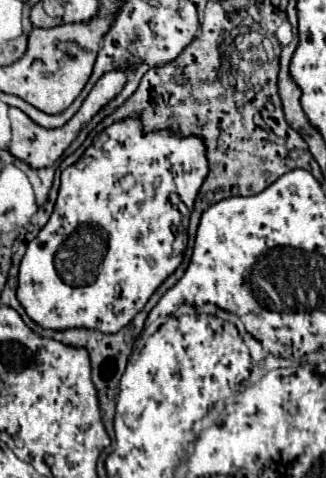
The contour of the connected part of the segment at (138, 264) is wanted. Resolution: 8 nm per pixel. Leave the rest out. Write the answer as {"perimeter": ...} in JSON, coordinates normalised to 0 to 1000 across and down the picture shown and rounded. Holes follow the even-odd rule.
{"perimeter":[[[405,245],[405,249],[387,249],[387,253],[368,253],[368,257],[350,257],[350,262],[337,262],[331,270],[319,270],[313,274],[313,282],[307,282],[307,299],[294,295],[276,312],[264,312],[264,320],[245,328],[245,337],[233,341],[233,345],[221,345],[221,349],[202,349],[196,358],[190,358],[190,383],[184,383],[184,400],[178,400],[178,416],[172,416],[172,433],[166,433],[166,441],[160,441],[160,450],[153,450],[153,458],[147,458],[147,467],[123,479],[123,487],[86,508],[86,521],[80,521],[80,533],[74,533],[74,542],[67,542],[67,550],[61,550],[61,575],[55,575],[55,630],[67,634],[67,642],[80,646],[80,659],[98,667],[98,672],[110,672],[129,688],[160,688],[160,692],[202,692],[202,688],[221,688],[221,684],[258,684],[258,688],[294,688],[294,692],[319,692],[319,697],[362,697],[368,688],[380,688],[429,651],[436,651],[436,642],[454,634],[454,626],[466,621],[466,613],[479,609],[479,600],[491,600],[497,596],[497,588],[515,579],[515,575],[528,575],[534,567],[540,567],[540,559],[558,550],[558,529],[552,533],[534,533],[534,504],[540,504],[540,483],[546,479],[564,479],[564,475],[577,475],[577,441],[589,441],[589,429],[595,429],[595,416],[601,416],[601,404],[607,404],[607,395],[613,395],[613,387],[620,387],[620,379],[626,379],[626,370],[638,366],[638,337],[632,337],[632,324],[626,324],[626,299],[620,299],[620,291],[607,291],[607,287],[571,287],[571,291],[558,291],[558,287],[540,287],[540,282],[528,282],[521,274],[485,274],[485,278],[454,278],[454,282],[436,282],[436,262],[429,262],[429,253],[417,249],[417,245]],[[521,404],[540,404],[552,416],[558,416],[558,425],[577,433],[577,441],[571,446],[552,446],[521,421],[515,421],[515,412],[521,412]]]}

